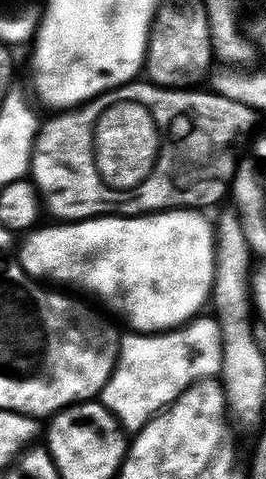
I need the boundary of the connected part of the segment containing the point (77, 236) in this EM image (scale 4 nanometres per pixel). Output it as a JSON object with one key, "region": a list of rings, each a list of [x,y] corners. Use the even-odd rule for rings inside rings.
{"region":[[[180,209],[138,217],[84,219],[82,223],[40,226],[30,232],[17,255],[25,274],[36,281],[46,281],[63,289],[76,287],[100,299],[115,315],[124,315],[135,333],[166,333],[194,320],[203,306],[208,306],[215,289],[215,233],[212,227],[171,227],[204,223],[208,216],[199,209]]]}

